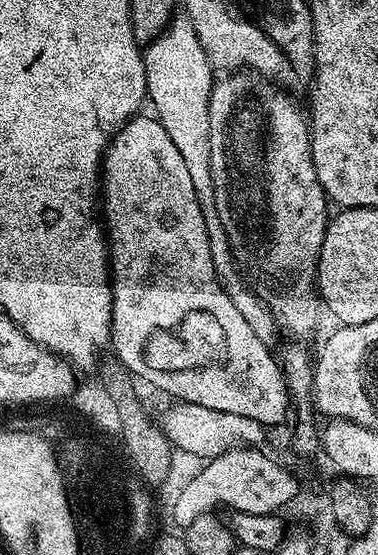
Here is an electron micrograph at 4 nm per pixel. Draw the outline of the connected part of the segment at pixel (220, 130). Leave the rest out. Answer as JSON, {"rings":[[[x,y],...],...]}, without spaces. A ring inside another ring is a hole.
{"rings":[[[229,72],[226,78],[218,77],[213,84],[213,90],[209,94],[209,171],[213,177],[213,210],[219,216],[223,228],[227,232],[229,248],[233,251],[233,257],[238,267],[243,268],[254,283],[261,285],[260,293],[266,294],[263,298],[267,310],[273,313],[273,318],[277,321],[277,326],[285,334],[290,334],[293,338],[305,338],[317,326],[317,306],[319,310],[319,295],[315,289],[317,281],[317,261],[319,252],[323,244],[325,227],[327,225],[327,199],[323,188],[317,179],[315,164],[313,163],[313,153],[311,152],[311,131],[307,121],[307,114],[293,103],[292,93],[286,92],[280,85],[274,84],[268,78],[262,78],[256,72]]]}

